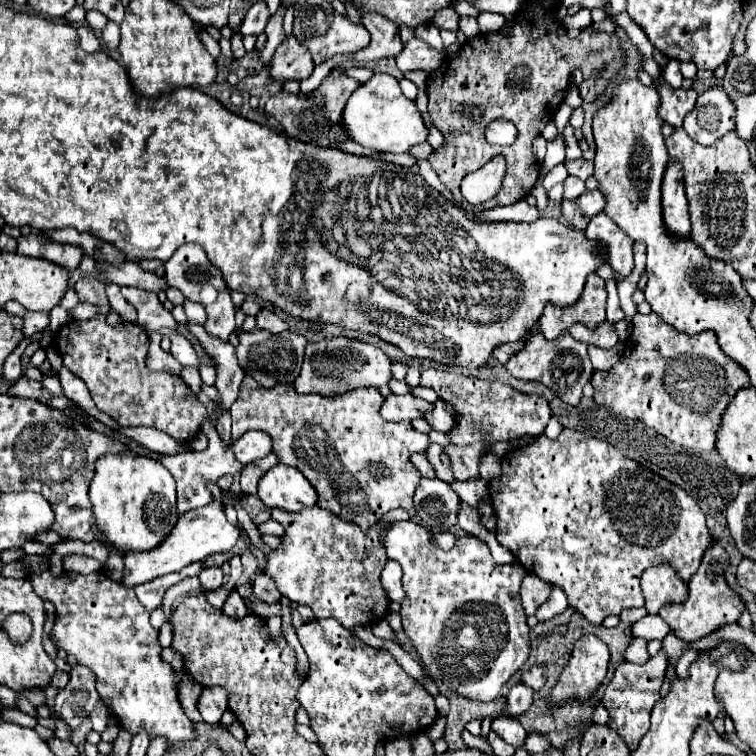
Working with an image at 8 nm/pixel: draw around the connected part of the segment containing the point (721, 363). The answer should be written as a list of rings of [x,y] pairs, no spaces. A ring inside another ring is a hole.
[[[655,313],[633,315],[631,323],[631,347],[623,351],[619,363],[607,373],[593,373],[593,399],[627,419],[645,423],[673,445],[693,451],[711,451],[725,405],[737,389],[749,387],[749,377],[745,377],[745,371],[735,361],[729,361],[729,357],[717,349],[717,337],[713,337],[713,333],[701,331],[693,337],[677,333]],[[633,381],[641,383],[641,397],[633,393]]]

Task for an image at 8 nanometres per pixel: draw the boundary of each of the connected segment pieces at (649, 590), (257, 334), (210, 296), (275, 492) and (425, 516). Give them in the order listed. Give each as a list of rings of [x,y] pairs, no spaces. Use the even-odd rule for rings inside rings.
[[[669,565],[647,569],[641,577],[641,589],[645,595],[645,609],[651,615],[657,615],[663,605],[683,603],[687,597],[687,585],[673,573]]]
[[[253,329],[249,333],[239,333],[239,347],[237,357],[239,365],[245,369],[247,375],[251,375],[259,385],[263,387],[275,387],[279,383],[293,383],[303,361],[303,351],[307,345],[307,339],[303,335],[297,335],[293,331],[285,331],[279,335],[265,333],[261,329]]]
[[[187,243],[181,245],[173,257],[165,263],[165,279],[171,287],[177,287],[187,299],[197,301],[207,311],[205,331],[221,341],[229,341],[229,335],[235,331],[235,305],[229,297],[229,289],[225,289],[225,281],[221,281],[221,271],[217,267],[209,265],[209,259],[205,257],[205,251],[199,245]]]
[[[281,463],[261,477],[257,485],[257,495],[271,509],[281,507],[289,511],[299,511],[317,505],[317,493],[313,485],[305,481],[303,473]]]
[[[421,479],[413,497],[417,517],[427,523],[431,531],[445,531],[457,523],[459,497],[441,479]]]

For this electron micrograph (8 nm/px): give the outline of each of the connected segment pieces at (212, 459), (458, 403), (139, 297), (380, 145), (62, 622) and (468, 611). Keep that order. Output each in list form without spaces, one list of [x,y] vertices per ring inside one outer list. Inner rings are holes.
[[[209,421],[203,423],[203,427],[207,429],[207,437],[209,437],[209,445],[205,451],[199,453],[177,453],[177,455],[163,455],[159,461],[165,465],[165,469],[175,477],[177,481],[177,509],[179,513],[187,513],[191,509],[197,507],[205,507],[211,501],[211,491],[207,489],[207,483],[217,483],[219,477],[223,475],[235,475],[239,473],[239,469],[243,469],[243,465],[239,461],[235,461],[233,451],[229,447],[225,447],[219,437],[215,427],[209,425]]]
[[[425,369],[421,373],[421,387],[433,389],[439,399],[455,411],[455,425],[449,433],[451,445],[469,445],[473,441],[497,443],[497,441],[513,441],[521,435],[541,435],[551,419],[551,407],[543,397],[523,395],[499,381],[483,381],[459,373],[447,373],[439,369]]]
[[[121,287],[121,293],[123,293],[123,297],[137,309],[137,313],[139,313],[137,323],[139,323],[141,327],[145,327],[149,333],[151,333],[151,331],[159,331],[161,327],[179,331],[181,335],[185,335],[185,337],[191,341],[197,357],[209,355],[209,353],[201,347],[201,343],[199,343],[195,337],[191,337],[189,331],[187,331],[181,323],[177,323],[177,321],[173,319],[173,315],[159,303],[159,299],[157,299],[155,293],[145,291],[145,289],[139,289],[139,287]]]
[[[375,73],[367,83],[361,83],[351,93],[341,117],[341,127],[351,141],[379,153],[405,153],[413,145],[427,139],[427,127],[417,111],[415,101],[403,97],[399,81],[387,73]]]
[[[45,569],[31,573],[29,581],[43,601],[51,601],[57,607],[51,641],[95,673],[101,701],[111,707],[119,725],[133,735],[145,729],[151,739],[157,735],[167,737],[169,745],[197,737],[193,723],[177,699],[173,669],[159,657],[159,631],[151,627],[149,611],[139,603],[133,589],[121,587],[101,571],[91,575],[63,571],[61,575],[53,575]]]
[[[413,521],[393,523],[387,531],[385,549],[387,557],[399,561],[403,567],[405,599],[401,601],[399,615],[405,635],[409,637],[415,653],[423,661],[425,675],[435,681],[441,681],[445,691],[455,693],[459,697],[481,703],[497,699],[501,687],[511,679],[517,669],[521,669],[521,665],[529,657],[527,615],[519,599],[519,587],[525,577],[525,571],[515,563],[495,563],[487,543],[477,537],[459,537],[453,549],[443,551],[431,541],[431,533]],[[449,649],[457,649],[461,655],[485,651],[491,653],[491,659],[439,659]]]

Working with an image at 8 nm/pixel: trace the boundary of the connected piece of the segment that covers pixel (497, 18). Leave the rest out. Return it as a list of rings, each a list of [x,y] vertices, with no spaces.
[[[481,11],[479,17],[479,29],[481,33],[493,33],[493,31],[499,31],[503,25],[505,25],[505,17],[499,15],[499,13],[487,13],[487,11]]]

